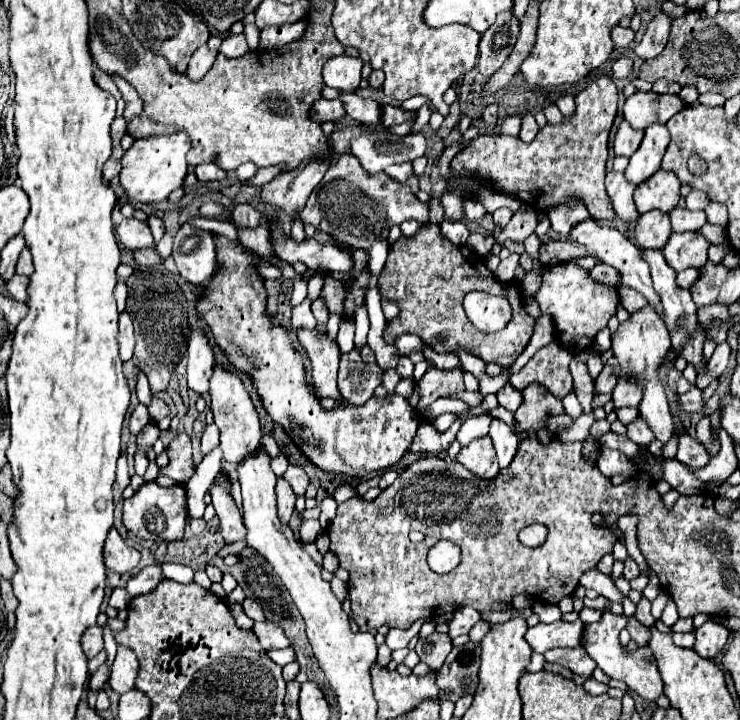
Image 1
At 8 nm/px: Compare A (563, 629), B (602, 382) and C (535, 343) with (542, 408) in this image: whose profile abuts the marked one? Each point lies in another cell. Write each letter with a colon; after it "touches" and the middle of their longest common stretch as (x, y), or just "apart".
A: apart
B: apart
C: apart

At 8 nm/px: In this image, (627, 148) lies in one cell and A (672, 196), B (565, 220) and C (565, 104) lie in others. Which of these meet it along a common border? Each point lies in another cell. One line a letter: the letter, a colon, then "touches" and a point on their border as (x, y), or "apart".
A: apart
B: apart
C: apart

